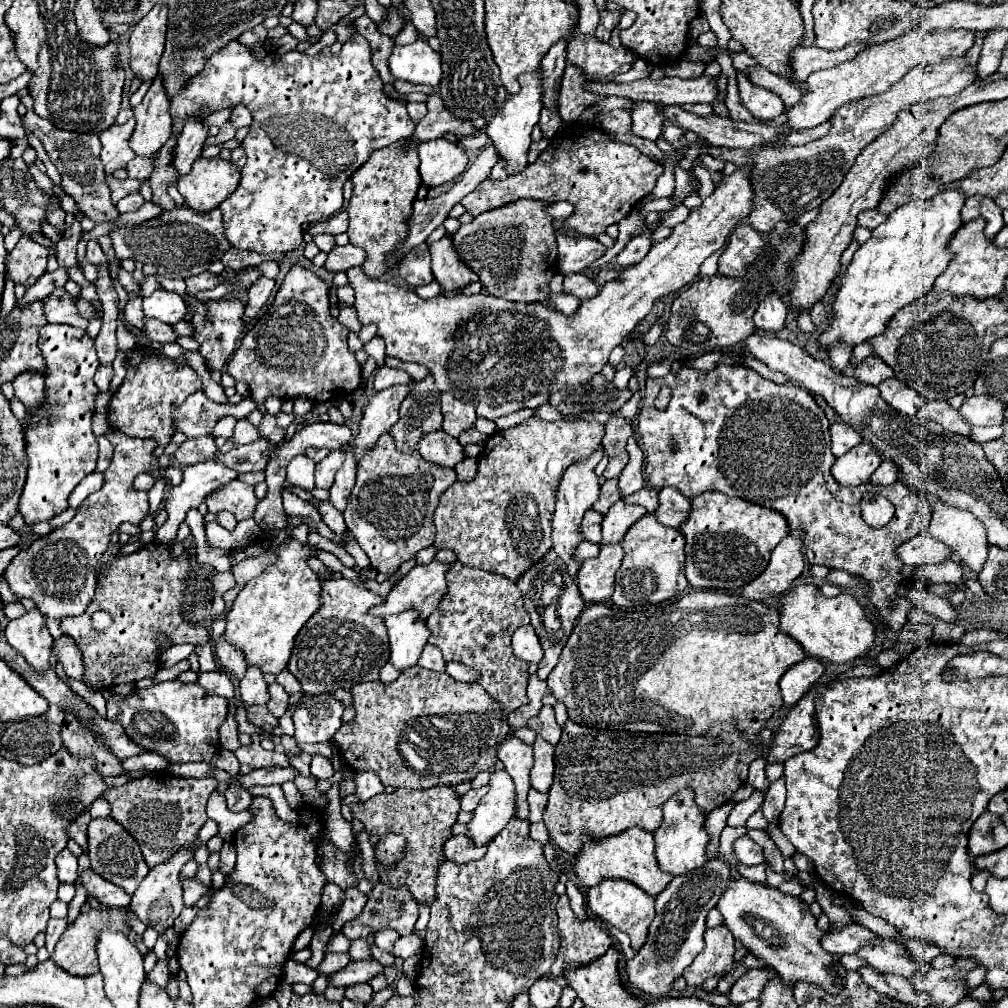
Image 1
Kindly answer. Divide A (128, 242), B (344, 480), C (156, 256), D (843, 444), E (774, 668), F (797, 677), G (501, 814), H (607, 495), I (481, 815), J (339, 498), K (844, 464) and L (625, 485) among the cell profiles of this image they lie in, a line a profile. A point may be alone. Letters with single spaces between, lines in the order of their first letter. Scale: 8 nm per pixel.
A C
B J
D
E
F
G I
H
K
L

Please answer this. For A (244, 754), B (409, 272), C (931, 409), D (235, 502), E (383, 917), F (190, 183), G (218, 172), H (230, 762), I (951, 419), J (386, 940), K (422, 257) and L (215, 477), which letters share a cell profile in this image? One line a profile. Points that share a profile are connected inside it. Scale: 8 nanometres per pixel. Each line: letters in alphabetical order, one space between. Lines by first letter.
A
B K
C I
D
E
F G
H
J
L

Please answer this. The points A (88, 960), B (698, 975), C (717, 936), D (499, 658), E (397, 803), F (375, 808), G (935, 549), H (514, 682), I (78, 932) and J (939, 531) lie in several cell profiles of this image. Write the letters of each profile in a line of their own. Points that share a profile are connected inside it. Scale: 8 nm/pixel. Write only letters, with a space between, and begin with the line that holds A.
A I
B C
D H
E F
G
J

